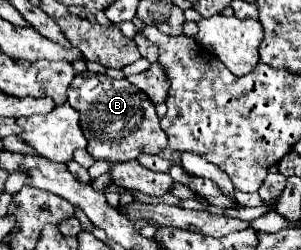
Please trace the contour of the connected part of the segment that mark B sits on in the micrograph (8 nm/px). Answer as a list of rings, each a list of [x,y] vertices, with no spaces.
[[[90,71],[78,73],[68,87],[68,103],[80,111],[80,127],[88,139],[86,151],[94,159],[110,163],[132,161],[140,153],[158,155],[168,145],[152,101],[126,79],[112,79]]]

